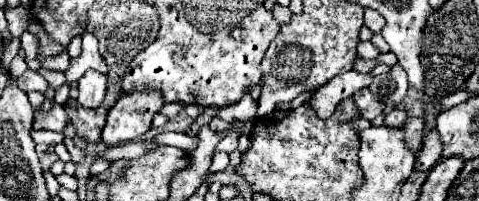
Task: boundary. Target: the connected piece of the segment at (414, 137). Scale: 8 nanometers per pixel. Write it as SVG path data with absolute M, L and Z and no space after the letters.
M407 117L407 121L403 123L403 137L407 147L417 153L421 149L421 141L423 141L423 119L421 117Z

